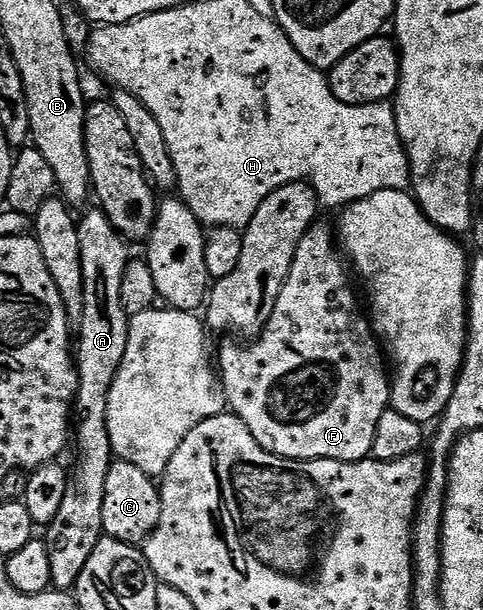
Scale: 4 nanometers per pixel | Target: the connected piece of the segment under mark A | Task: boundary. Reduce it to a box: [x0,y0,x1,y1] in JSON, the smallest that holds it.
[43,207,131,591]

